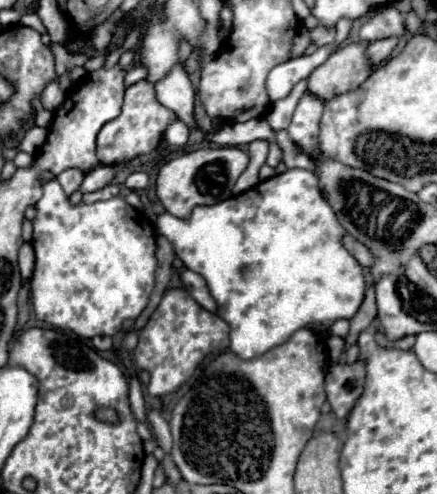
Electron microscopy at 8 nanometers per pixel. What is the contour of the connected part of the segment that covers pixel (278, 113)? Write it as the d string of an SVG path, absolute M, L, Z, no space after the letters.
M306 80L298 82L298 84L294 86L294 90L292 90L284 100L272 104L270 112L266 114L266 120L268 120L268 124L272 126L274 132L286 130L286 128L290 126L290 120L292 120L292 114L294 114L294 110L296 110L296 104L298 104L298 100L304 96L304 92L306 92Z

